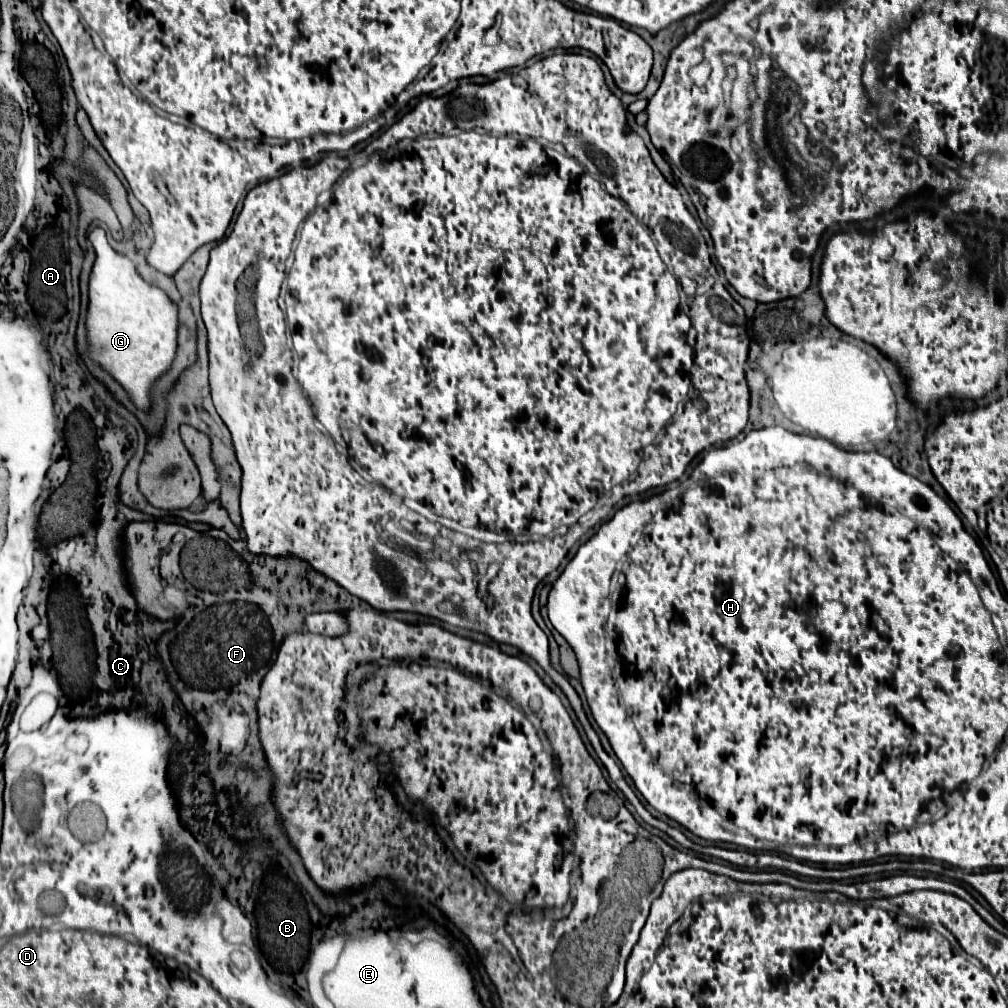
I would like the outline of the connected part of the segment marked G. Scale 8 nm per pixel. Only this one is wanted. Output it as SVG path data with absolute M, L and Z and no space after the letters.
M95 228L89 236L97 260L89 278L89 316L87 316L87 328L89 328L89 342L91 342L91 358L105 366L119 382L121 386L133 396L137 408L147 410L149 408L149 388L153 380L165 372L175 356L175 344L177 344L177 306L165 296L165 292L157 286L147 284L135 270L133 262L121 254L117 254L109 242L107 234L101 228Z

